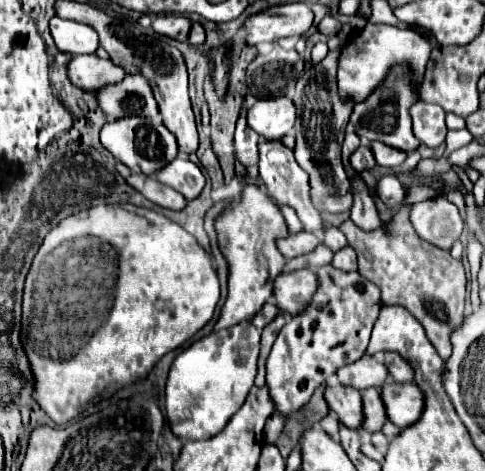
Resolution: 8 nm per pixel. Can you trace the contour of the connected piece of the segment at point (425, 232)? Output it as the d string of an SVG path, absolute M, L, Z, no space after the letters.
M443 195L415 204L411 208L411 224L419 238L443 250L451 250L464 229L458 208Z

